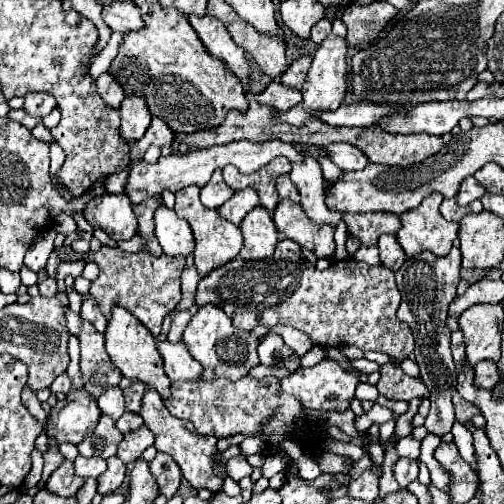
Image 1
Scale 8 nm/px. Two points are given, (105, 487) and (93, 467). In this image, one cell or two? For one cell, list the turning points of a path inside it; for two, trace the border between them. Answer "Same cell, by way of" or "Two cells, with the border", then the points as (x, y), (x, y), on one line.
Two cells, with the border (97, 479), (98, 476), (101, 476), (106, 471), (106, 460)

